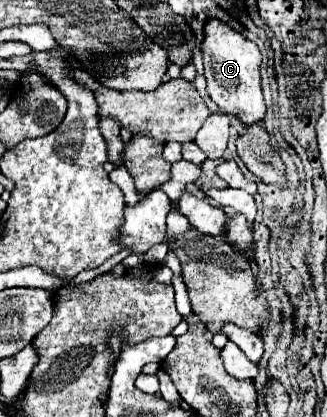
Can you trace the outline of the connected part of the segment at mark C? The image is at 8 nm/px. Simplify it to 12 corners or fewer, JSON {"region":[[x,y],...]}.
{"region":[[219,19],[203,27],[207,95],[245,125],[267,111],[259,47]]}

